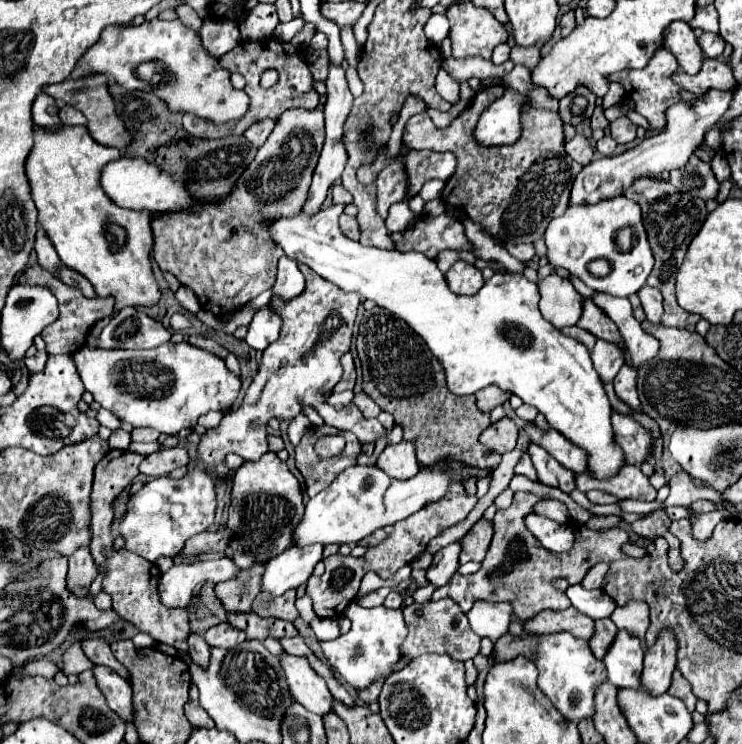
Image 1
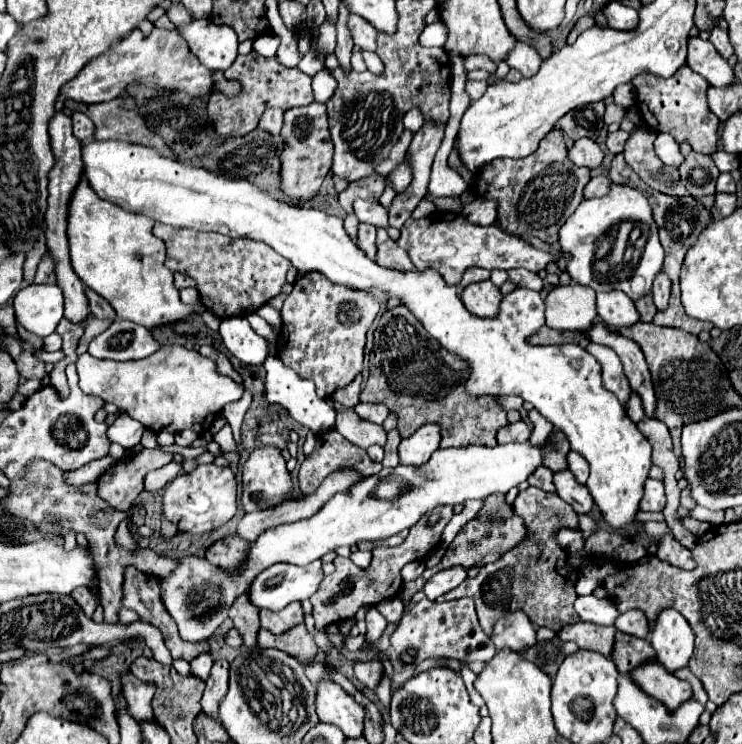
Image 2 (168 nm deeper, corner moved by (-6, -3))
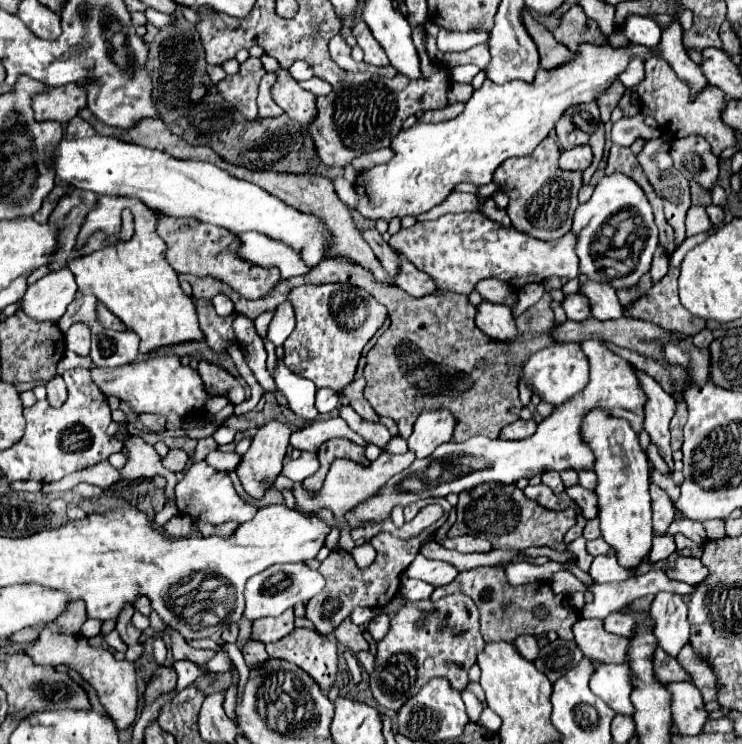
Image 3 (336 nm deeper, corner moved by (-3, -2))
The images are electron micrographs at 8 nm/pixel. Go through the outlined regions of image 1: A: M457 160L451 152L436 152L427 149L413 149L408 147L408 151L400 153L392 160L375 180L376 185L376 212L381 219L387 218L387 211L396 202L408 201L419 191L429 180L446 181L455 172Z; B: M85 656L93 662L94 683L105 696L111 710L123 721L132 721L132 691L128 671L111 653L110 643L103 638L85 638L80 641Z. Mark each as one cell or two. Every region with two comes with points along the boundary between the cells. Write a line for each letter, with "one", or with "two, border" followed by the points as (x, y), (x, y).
A: two, border (397, 157), (403, 165), (407, 185), (404, 200)
B: two, border (94, 664), (107, 665), (127, 679)

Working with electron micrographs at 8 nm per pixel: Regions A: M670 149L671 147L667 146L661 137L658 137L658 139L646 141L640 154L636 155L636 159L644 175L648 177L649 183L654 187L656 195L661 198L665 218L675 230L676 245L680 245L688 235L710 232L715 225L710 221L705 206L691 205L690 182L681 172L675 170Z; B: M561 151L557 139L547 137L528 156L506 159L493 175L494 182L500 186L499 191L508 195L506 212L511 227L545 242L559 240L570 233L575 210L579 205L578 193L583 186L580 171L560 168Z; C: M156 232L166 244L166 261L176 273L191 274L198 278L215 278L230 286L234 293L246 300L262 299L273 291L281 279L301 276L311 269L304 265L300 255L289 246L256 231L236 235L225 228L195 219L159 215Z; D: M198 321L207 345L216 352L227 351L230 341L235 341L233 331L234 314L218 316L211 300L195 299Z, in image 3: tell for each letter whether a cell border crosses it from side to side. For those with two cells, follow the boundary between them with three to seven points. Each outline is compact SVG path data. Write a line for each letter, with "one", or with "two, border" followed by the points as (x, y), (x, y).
A: two, border (691, 205), (687, 209), (684, 219), (684, 229), (689, 234)
B: one
C: two, border (239, 235), (240, 243), (236, 252), (253, 264), (265, 267), (273, 265), (281, 278)
D: one

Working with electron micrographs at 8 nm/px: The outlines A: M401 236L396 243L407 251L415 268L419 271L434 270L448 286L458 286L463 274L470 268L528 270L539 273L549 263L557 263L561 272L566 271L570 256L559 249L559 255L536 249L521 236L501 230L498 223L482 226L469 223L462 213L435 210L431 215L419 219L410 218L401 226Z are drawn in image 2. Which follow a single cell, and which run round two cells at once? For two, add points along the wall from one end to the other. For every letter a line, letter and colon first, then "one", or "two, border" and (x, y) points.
A: one

